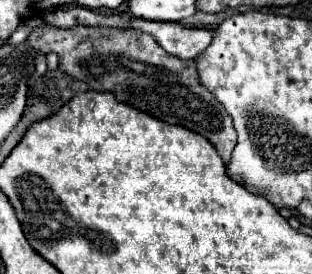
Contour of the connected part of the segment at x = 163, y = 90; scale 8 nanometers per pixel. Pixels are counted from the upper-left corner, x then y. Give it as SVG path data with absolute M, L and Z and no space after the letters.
M46 25L34 29L28 37L28 43L42 53L58 53L60 69L84 81L92 91L114 91L120 101L130 103L160 121L182 125L204 135L228 165L232 149L236 147L232 117L228 117L220 101L216 101L216 97L212 97L212 93L200 85L194 59L180 61L178 57L164 53L152 35L132 29L104 29L84 25L56 29Z

